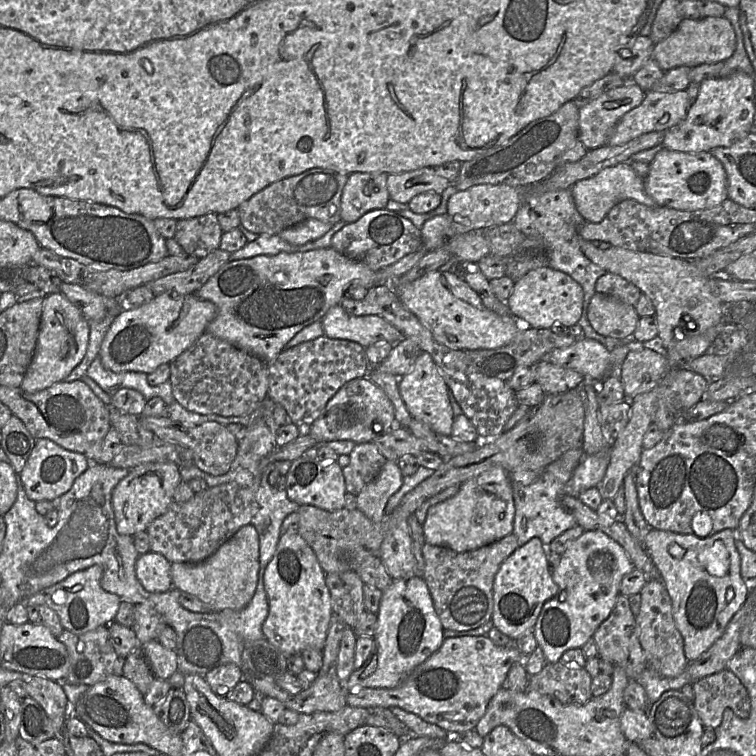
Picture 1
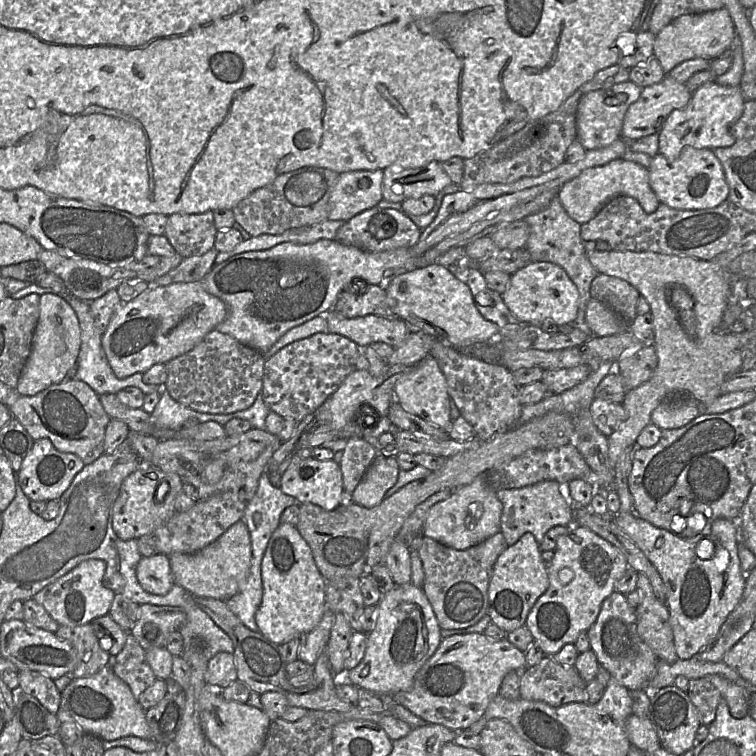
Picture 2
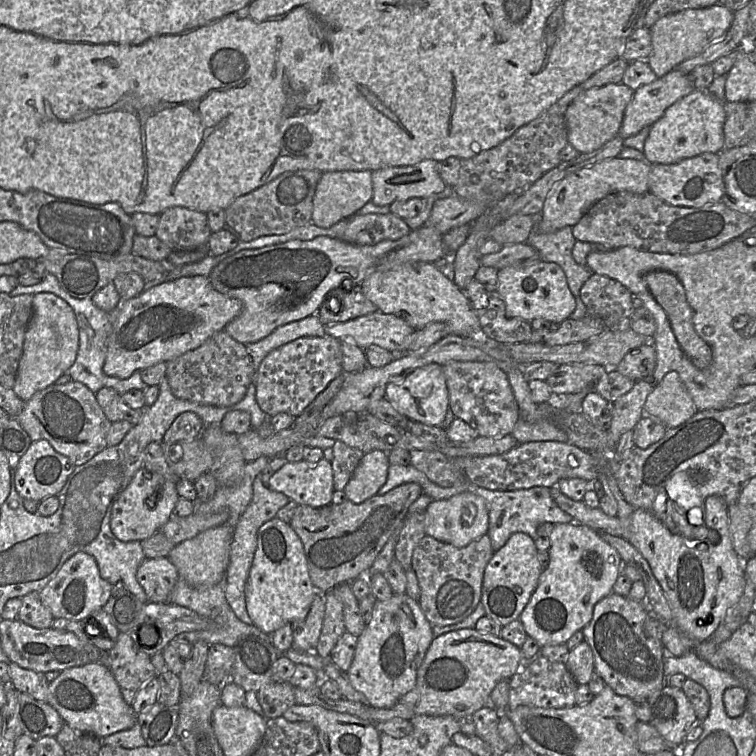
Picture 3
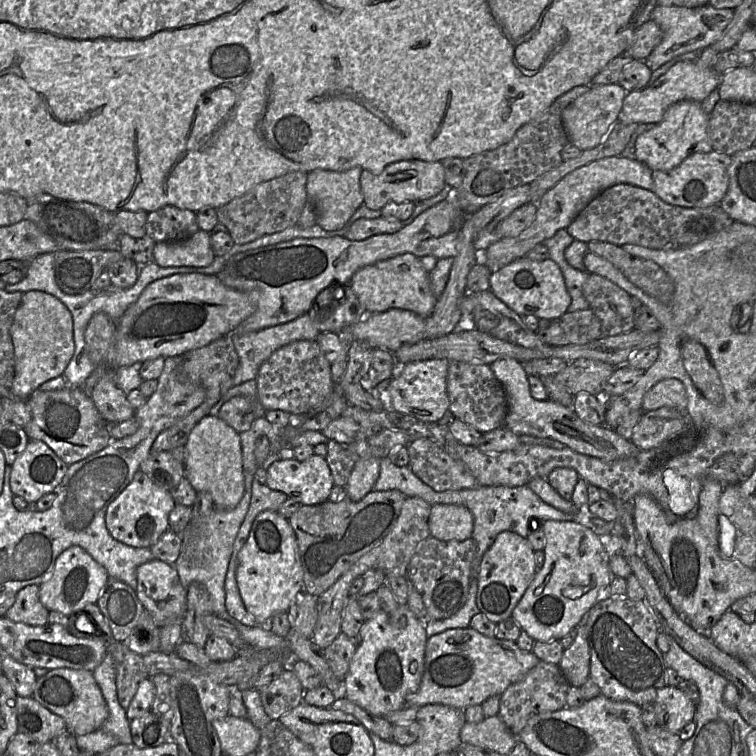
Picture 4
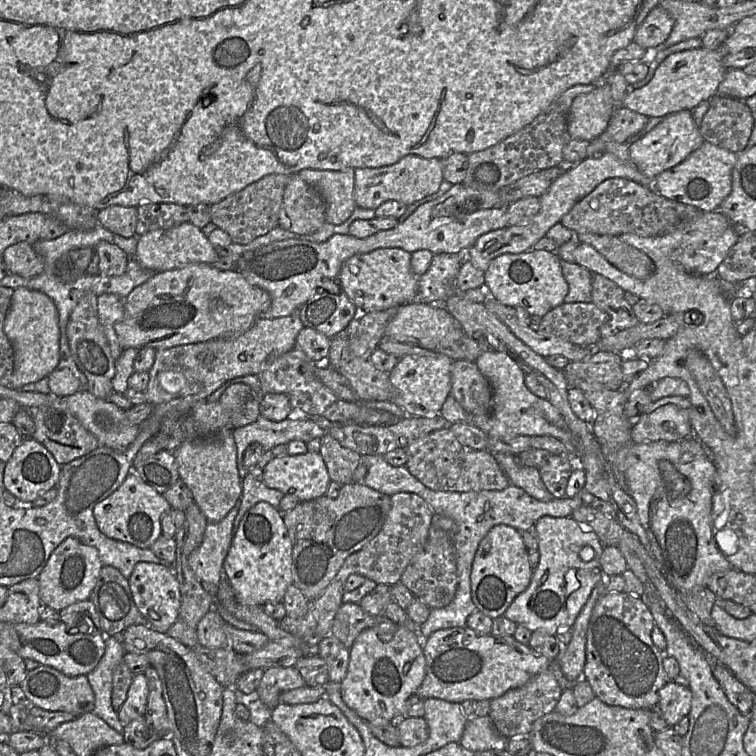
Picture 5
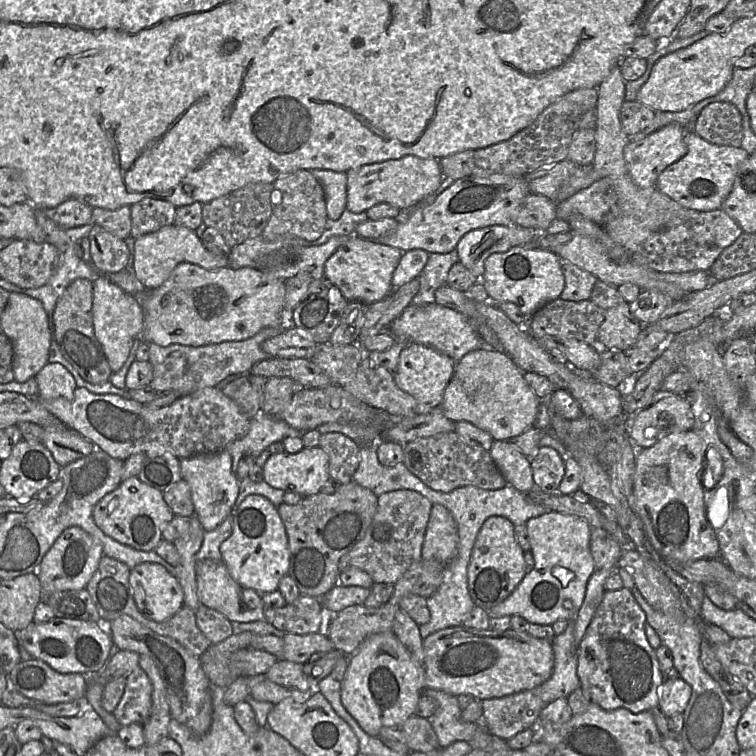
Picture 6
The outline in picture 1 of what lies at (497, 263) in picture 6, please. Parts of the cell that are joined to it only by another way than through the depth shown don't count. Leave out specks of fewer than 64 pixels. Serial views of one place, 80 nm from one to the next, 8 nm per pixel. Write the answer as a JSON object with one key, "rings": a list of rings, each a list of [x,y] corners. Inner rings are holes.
{"rings":[[[550,266],[535,268],[514,283],[506,304],[510,314],[523,325],[550,329],[553,325],[573,326],[582,315],[583,289],[568,274]]]}

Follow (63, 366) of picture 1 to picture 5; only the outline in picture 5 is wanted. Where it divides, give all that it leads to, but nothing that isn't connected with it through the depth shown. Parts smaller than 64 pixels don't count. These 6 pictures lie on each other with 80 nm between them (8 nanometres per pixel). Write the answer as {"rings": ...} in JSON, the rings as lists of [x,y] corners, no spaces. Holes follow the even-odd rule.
{"rings":[[[25,287],[14,289],[3,330],[14,352],[14,371],[9,387],[19,389],[42,380],[57,368],[60,360],[59,315],[49,296]]]}

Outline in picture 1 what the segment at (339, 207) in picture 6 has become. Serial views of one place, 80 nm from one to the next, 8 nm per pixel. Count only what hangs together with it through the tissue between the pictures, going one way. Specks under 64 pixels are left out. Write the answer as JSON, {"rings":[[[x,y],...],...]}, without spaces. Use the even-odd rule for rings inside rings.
{"rings":[[[353,172],[343,188],[340,216],[344,223],[357,221],[365,213],[386,208],[390,199],[383,172]]]}

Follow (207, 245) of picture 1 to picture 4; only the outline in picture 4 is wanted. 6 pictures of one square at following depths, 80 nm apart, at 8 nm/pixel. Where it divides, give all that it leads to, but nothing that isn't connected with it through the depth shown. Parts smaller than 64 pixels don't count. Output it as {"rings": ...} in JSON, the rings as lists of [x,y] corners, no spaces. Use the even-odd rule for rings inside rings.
{"rings":[[[165,206],[148,212],[146,236],[155,242],[180,242],[199,230],[196,213],[188,209]]]}

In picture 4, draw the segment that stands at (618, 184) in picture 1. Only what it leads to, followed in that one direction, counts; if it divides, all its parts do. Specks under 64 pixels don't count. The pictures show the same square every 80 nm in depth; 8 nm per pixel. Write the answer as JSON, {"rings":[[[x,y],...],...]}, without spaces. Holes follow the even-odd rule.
{"rings":[[[623,156],[602,158],[575,169],[543,194],[537,202],[536,216],[529,227],[516,237],[501,238],[491,244],[484,254],[480,254],[480,258],[478,255],[478,264],[486,265],[493,273],[524,257],[534,246],[551,238],[558,230],[566,229],[596,196],[617,184],[630,184],[653,192],[652,170],[636,159]]]}

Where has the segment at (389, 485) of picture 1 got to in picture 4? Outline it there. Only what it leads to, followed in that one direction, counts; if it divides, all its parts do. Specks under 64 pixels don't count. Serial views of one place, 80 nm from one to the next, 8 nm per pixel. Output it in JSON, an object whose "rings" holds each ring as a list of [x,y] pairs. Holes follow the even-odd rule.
{"rings":[[[377,457],[360,458],[355,464],[345,486],[347,496],[354,502],[363,499],[371,492],[379,477],[380,459]]]}

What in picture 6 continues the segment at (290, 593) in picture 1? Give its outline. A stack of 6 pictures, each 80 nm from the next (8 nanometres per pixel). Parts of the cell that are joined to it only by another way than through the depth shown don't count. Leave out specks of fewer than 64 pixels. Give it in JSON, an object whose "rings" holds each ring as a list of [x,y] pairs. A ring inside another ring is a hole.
{"rings":[[[249,495],[237,508],[233,508],[231,516],[232,533],[220,545],[222,561],[231,577],[242,587],[253,589],[259,594],[278,590],[281,578],[289,575],[290,551],[285,526],[277,507],[264,496]]]}

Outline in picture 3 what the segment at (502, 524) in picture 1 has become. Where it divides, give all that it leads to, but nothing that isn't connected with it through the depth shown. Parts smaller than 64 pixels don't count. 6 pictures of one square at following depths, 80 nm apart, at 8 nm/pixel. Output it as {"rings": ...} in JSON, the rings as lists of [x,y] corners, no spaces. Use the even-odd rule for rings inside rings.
{"rings":[[[465,491],[450,498],[432,501],[424,518],[424,530],[426,535],[438,541],[462,548],[472,541],[486,535],[489,527],[489,513],[484,498]]]}

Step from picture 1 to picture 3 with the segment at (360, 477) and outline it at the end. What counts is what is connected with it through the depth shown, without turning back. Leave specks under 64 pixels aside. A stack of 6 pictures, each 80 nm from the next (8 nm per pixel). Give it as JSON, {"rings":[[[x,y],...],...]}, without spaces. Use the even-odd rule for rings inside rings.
{"rings":[[[336,441],[332,450],[333,459],[331,464],[334,489],[344,490],[365,453],[359,449],[352,448],[341,441]]]}

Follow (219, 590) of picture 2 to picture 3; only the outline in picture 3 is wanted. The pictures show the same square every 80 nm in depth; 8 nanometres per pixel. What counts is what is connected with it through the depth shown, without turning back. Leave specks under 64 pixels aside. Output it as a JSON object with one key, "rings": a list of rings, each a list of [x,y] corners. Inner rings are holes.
{"rings":[[[229,524],[211,528],[176,545],[168,558],[176,567],[179,578],[195,587],[210,587],[220,583],[226,575],[230,562],[230,546],[234,528]]]}

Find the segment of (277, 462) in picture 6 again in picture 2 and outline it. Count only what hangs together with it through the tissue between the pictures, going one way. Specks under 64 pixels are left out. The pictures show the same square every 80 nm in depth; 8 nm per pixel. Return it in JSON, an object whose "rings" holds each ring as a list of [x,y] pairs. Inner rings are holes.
{"rings":[[[293,454],[290,465],[281,476],[280,490],[295,498],[297,503],[312,503],[330,511],[341,505],[344,491],[342,472],[339,464],[333,460],[303,459]]]}

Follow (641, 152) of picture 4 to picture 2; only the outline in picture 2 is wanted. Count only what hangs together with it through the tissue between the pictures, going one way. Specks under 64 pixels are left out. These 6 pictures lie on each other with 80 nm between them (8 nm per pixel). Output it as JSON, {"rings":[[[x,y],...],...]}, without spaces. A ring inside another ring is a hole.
{"rings":[[[716,81],[700,86],[683,109],[673,110],[659,131],[658,154],[674,160],[686,147],[715,149],[732,146],[736,138],[732,127],[741,117],[745,98],[739,86],[723,86]]]}

